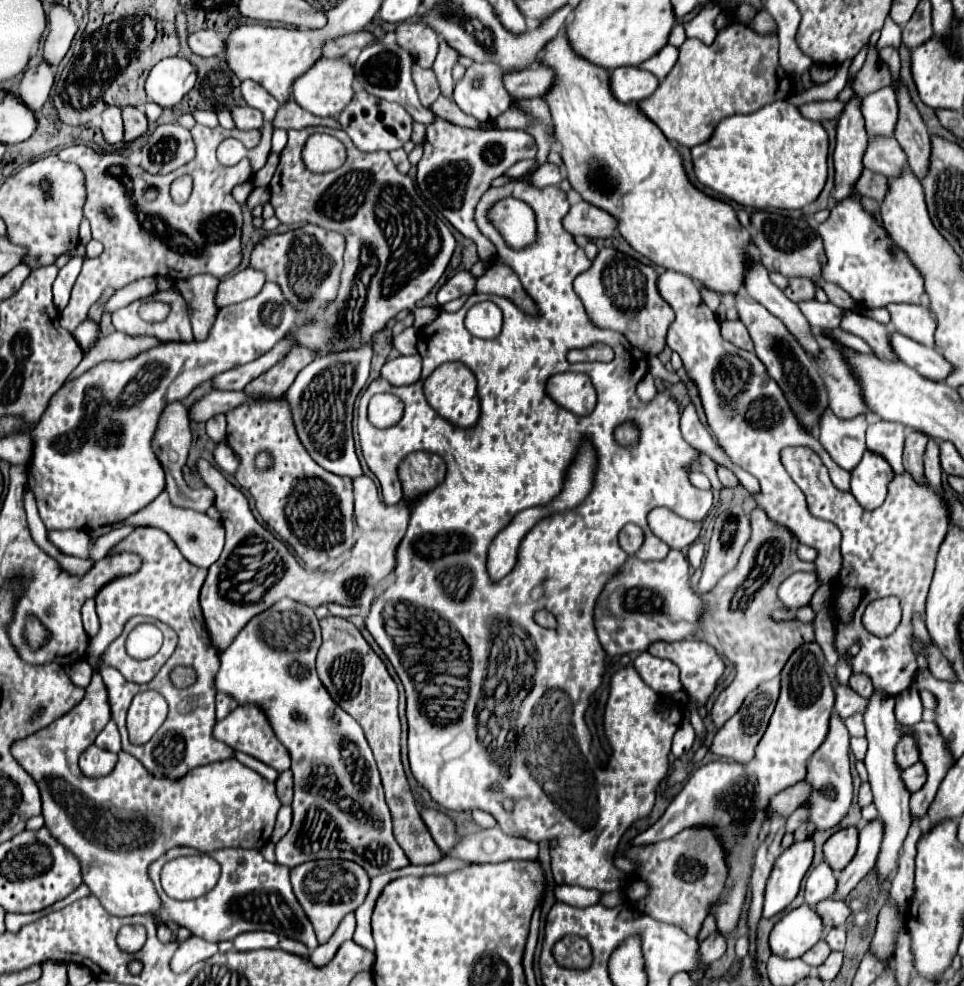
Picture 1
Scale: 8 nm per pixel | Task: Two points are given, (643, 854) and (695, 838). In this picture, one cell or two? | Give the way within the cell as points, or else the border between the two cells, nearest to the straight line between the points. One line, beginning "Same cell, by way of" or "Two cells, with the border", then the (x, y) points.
Same cell, by way of (669, 843)

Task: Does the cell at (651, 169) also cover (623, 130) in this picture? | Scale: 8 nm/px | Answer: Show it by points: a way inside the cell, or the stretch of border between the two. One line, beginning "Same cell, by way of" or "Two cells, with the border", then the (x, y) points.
Same cell, by way of (630, 153)

